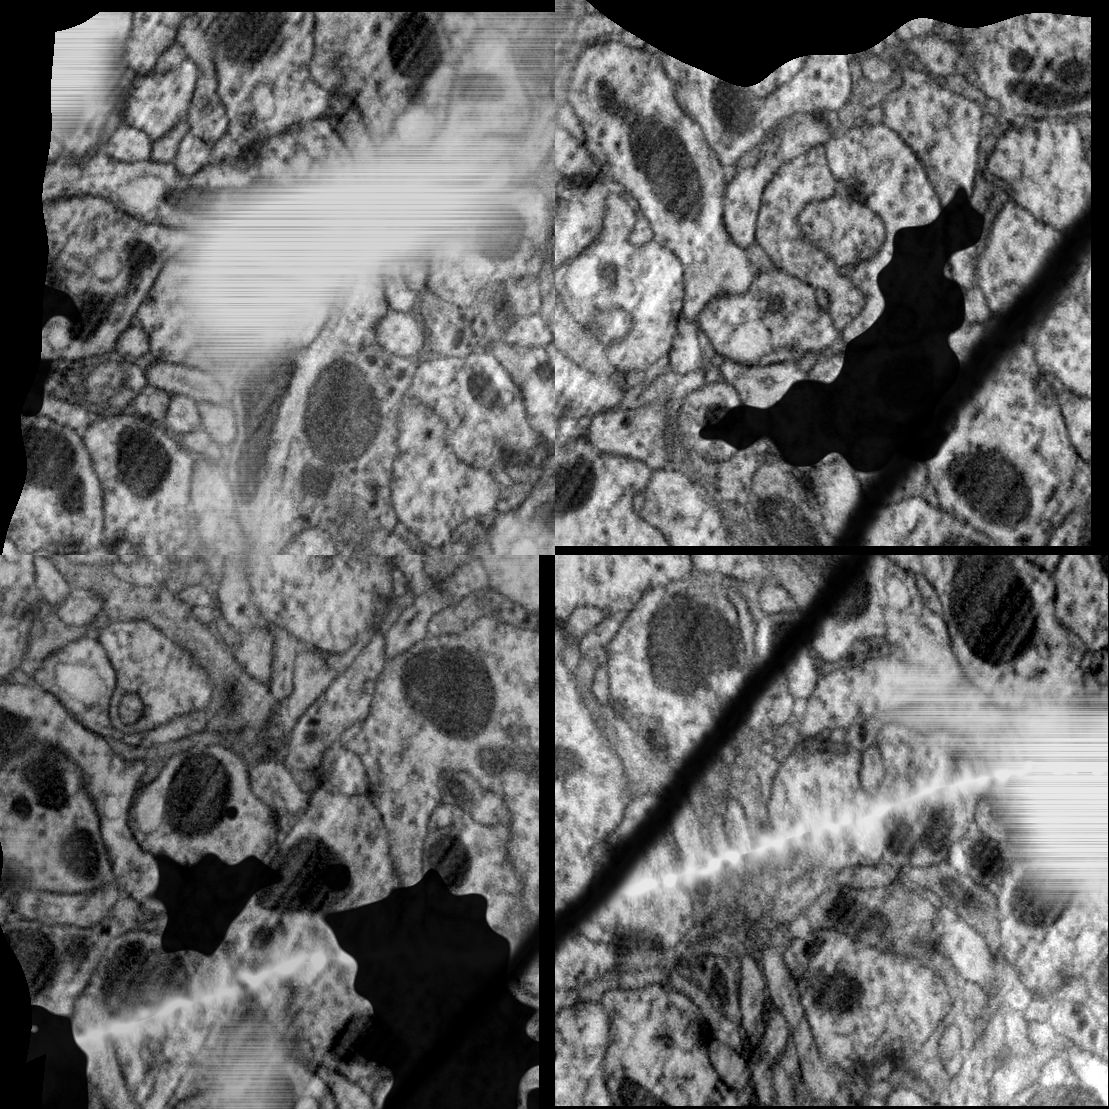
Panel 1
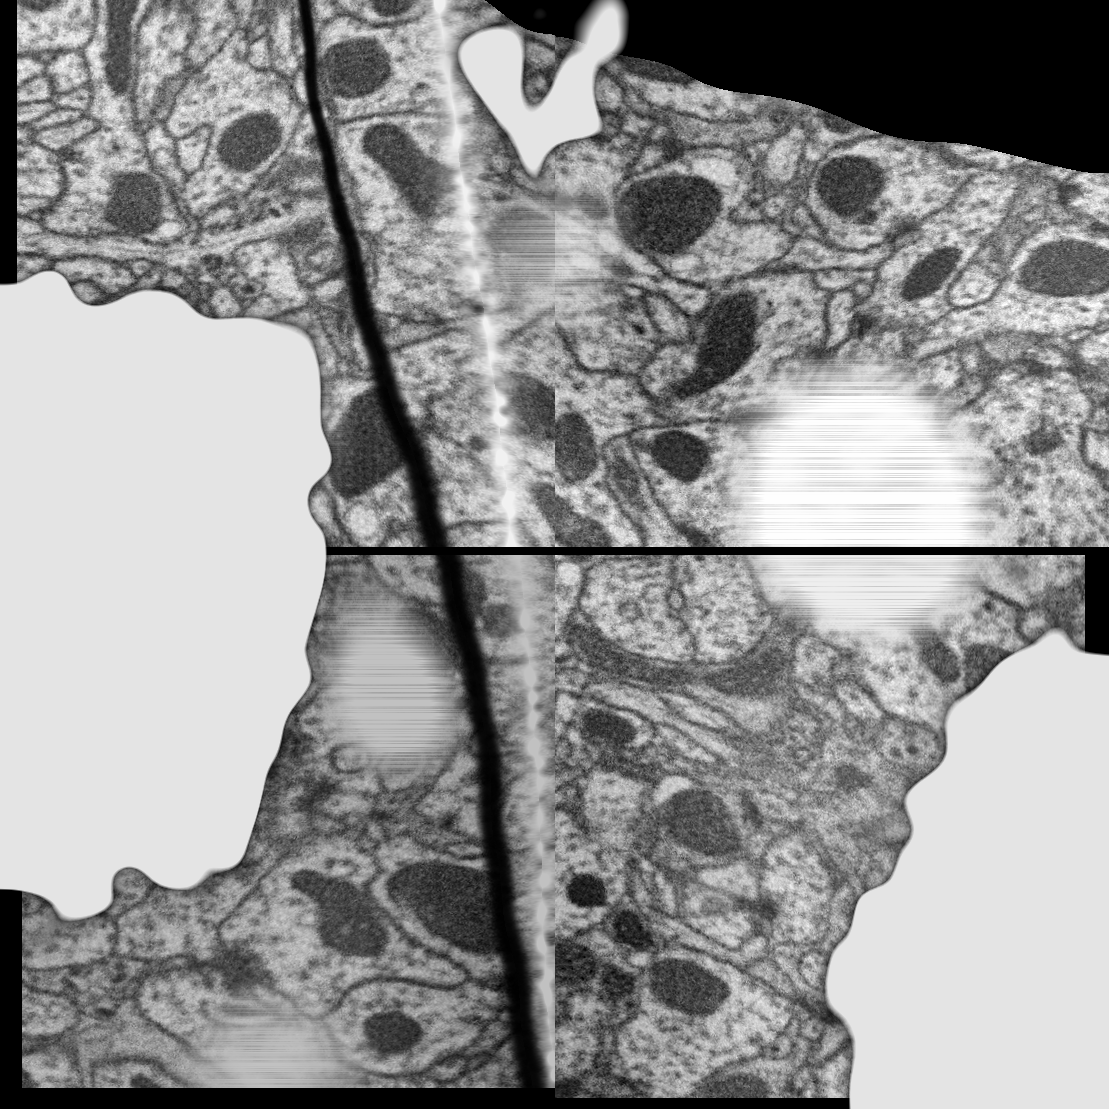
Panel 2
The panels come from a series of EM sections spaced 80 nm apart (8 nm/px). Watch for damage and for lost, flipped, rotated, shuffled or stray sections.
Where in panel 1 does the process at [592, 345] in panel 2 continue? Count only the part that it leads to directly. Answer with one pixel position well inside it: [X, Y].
[342, 771]

